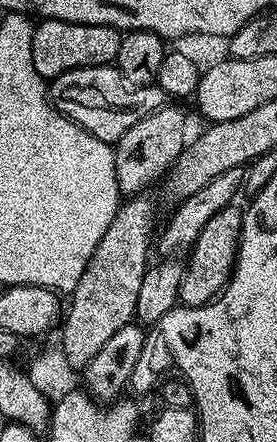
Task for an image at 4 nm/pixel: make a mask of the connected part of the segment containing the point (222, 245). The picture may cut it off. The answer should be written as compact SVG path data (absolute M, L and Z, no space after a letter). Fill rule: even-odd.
M231 204L220 208L204 228L200 228L200 236L196 236L193 246L188 250L190 259L185 259L180 292L178 297L183 306L205 306L213 302L222 289L228 285L234 273L234 262L238 259L238 241L242 235L243 211Z

